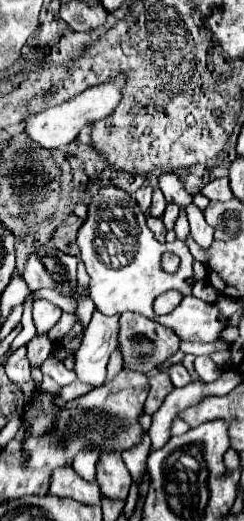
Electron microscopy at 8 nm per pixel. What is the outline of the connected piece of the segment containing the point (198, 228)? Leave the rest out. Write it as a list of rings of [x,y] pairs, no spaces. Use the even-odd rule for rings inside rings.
[[[192,203],[188,209],[186,209],[186,215],[188,215],[188,221],[190,221],[190,237],[202,247],[202,249],[208,249],[214,241],[214,231],[212,227],[208,227],[202,211]]]

